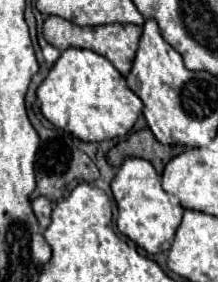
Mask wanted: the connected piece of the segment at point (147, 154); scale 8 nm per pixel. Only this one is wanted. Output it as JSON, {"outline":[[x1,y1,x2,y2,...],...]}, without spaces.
{"outline":[[145,127,141,131,135,131,127,137,127,141,119,141,109,153,107,153,107,161,113,167,119,167,121,161,125,157,141,157,141,159,149,159,153,163,153,167,161,173,165,163,171,159,171,147,169,145,161,145,159,141,155,141,155,135]]}

